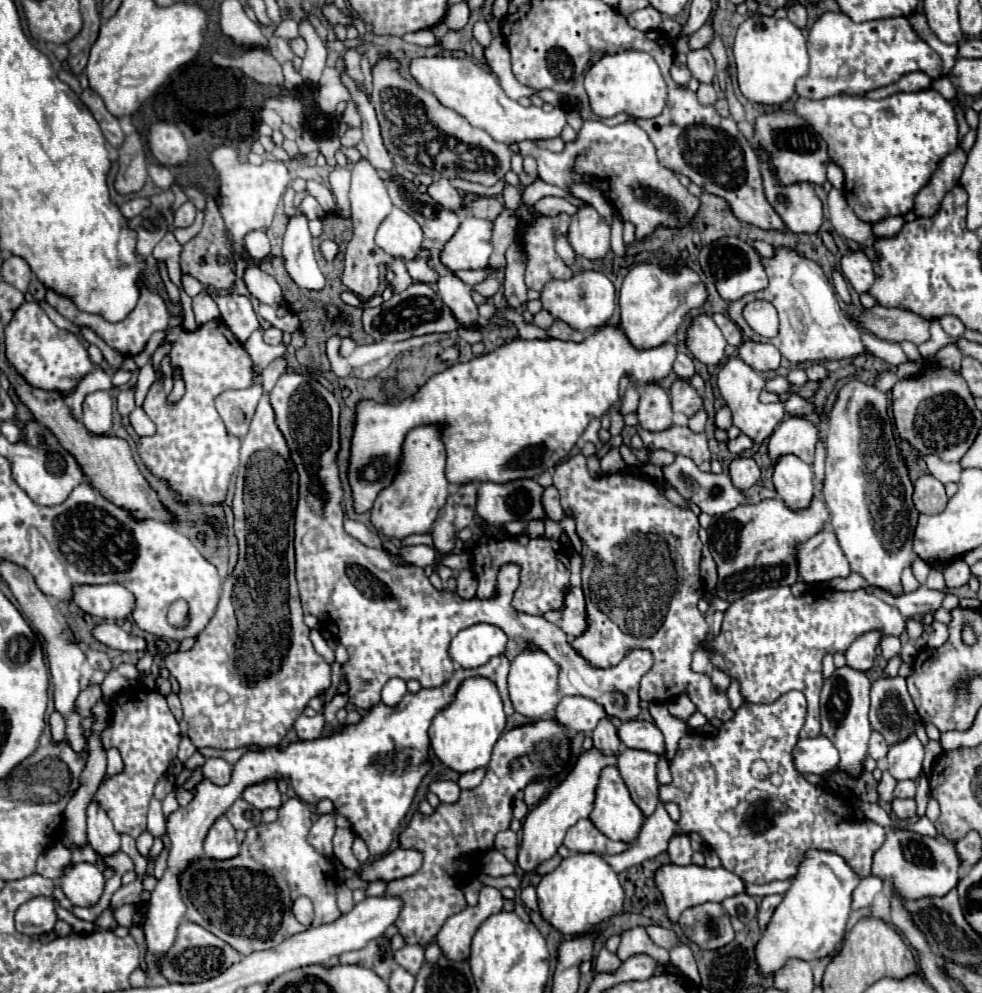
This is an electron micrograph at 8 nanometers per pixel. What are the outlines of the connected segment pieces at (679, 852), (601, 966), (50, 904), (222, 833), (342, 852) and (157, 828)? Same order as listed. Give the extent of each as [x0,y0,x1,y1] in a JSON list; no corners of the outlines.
[[668,832,692,866],[594,947,622,972],[16,896,56,936],[204,816,238,860],[332,828,360,870],[148,800,166,836]]

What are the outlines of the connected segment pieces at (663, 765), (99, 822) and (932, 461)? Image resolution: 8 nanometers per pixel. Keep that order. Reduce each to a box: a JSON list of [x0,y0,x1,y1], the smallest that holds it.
[[657,754,672,784],[86,800,120,854],[924,454,962,484]]

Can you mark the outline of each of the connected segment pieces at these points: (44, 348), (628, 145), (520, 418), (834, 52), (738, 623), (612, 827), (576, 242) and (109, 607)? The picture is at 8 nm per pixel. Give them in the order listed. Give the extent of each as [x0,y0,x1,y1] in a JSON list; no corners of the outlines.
[[6,302,94,392],[518,122,698,240],[348,326,676,512],[796,12,942,100],[710,586,904,738],[590,766,646,844],[568,204,610,258],[72,584,134,620]]

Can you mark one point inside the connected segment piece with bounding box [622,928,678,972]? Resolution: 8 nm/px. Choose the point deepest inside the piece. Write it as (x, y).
(634, 941)

